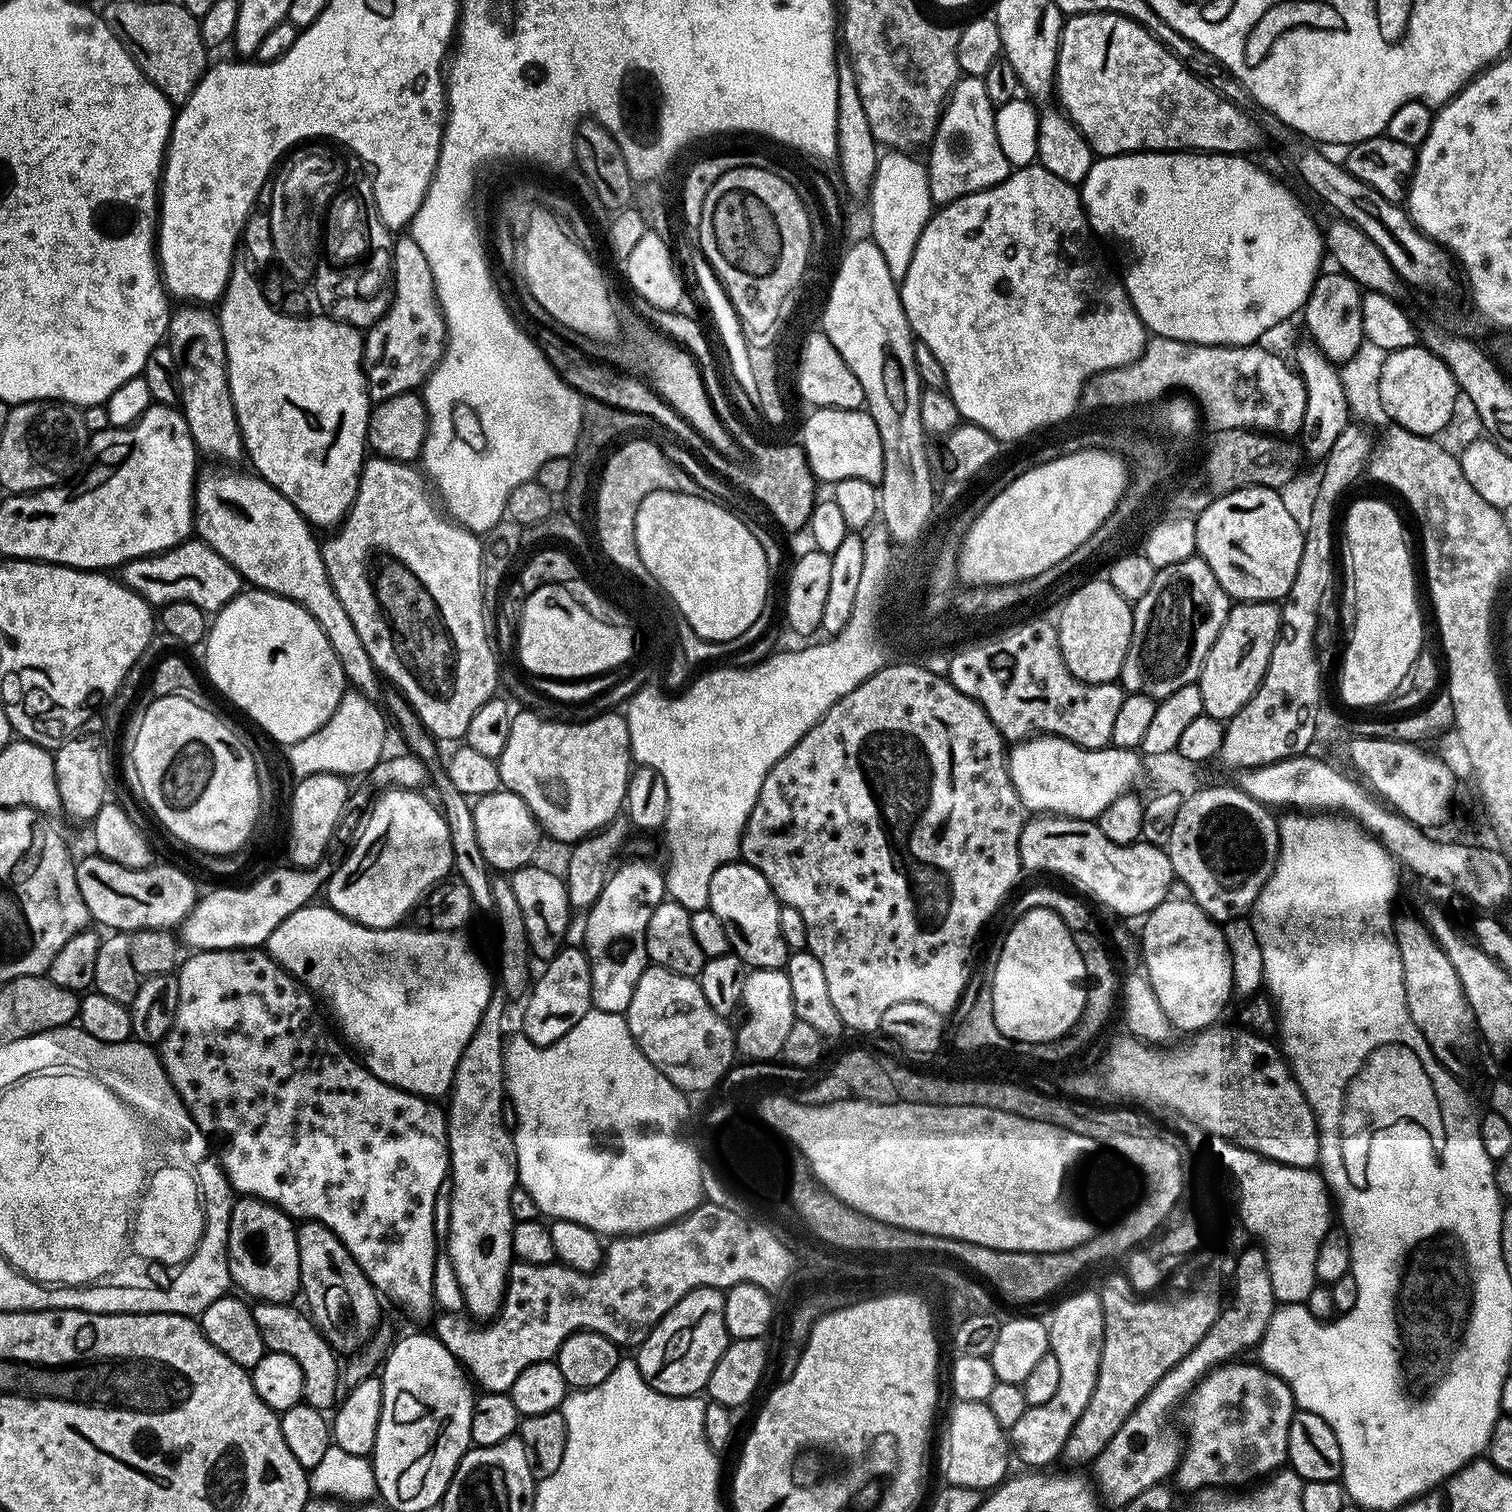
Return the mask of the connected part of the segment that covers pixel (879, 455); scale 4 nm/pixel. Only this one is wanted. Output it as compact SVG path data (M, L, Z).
M816 408L804 424L802 447L812 475L817 481L835 482L846 478L862 478L879 485L884 469L884 447L878 426L867 410L854 408Z

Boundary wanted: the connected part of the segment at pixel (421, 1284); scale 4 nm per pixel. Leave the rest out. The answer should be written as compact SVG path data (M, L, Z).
M223 948L217 952L201 952L199 950L191 953L192 957L185 959L179 965L178 971L175 973L178 982L178 1014L176 1015L174 1026L170 1034L158 1045L160 1061L164 1063L170 1082L176 1087L176 1092L184 1099L184 1105L188 1107L189 1114L194 1118L194 1122L203 1131L205 1136L214 1145L215 1155L218 1157L220 1167L224 1169L226 1178L230 1182L233 1193L240 1196L257 1196L260 1200L265 1200L268 1204L273 1204L276 1208L281 1208L287 1216L292 1217L293 1221L303 1222L306 1220L316 1220L322 1226L326 1226L330 1230L334 1230L334 1234L338 1234L338 1238L346 1246L346 1250L350 1250L350 1254L354 1258L354 1262L358 1262L358 1266L366 1274L366 1278L371 1282L373 1288L381 1297L393 1300L406 1315L412 1320L428 1320L431 1321L434 1316L432 1312L432 1279L436 1276L436 1199L440 1196L440 1187L445 1187L446 1181L450 1176L450 1165L448 1162L448 1117L443 1107L439 1108L435 1099L427 1096L415 1096L413 1092L407 1092L401 1088L395 1088L392 1084L382 1082L382 1078L378 1078L372 1071L364 1067L363 1063L341 1041L338 1039L337 1033L328 1029L326 1021L320 1017L320 1012L316 1009L318 1000L313 993L309 992L296 977L289 974L284 968L281 968L267 951L260 948Z

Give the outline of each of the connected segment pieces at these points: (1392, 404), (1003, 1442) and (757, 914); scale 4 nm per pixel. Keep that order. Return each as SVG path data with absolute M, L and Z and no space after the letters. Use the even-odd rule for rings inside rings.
M1413 346L1389 352L1380 368L1382 409L1393 425L1403 426L1419 436L1435 437L1452 420L1456 412L1458 389L1454 374L1429 348Z
M956 1400L952 1413L948 1416L948 1437L940 1448L940 1464L944 1467L944 1480L949 1484L970 1486L981 1490L991 1490L1009 1475L1010 1440L1005 1429L998 1426L994 1414L990 1414L987 1403L983 1400Z
M733 862L714 870L714 878L710 878L708 907L714 914L718 914L718 918L722 918L731 951L742 957L749 969L783 969L787 965L790 949L778 926L778 914L782 905L770 890L770 882L766 882L766 878L762 878L754 866Z

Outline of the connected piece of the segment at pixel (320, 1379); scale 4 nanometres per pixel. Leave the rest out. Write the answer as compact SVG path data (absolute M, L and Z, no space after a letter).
M256 1302L251 1305L254 1322L258 1322L258 1334L262 1334L265 1349L278 1354L286 1354L298 1362L302 1369L304 1383L303 1403L310 1405L314 1410L328 1414L337 1407L342 1396L341 1361L338 1353L324 1335L321 1334L311 1315L307 1311L292 1308L287 1304L265 1304Z

